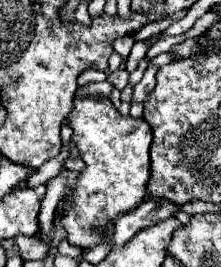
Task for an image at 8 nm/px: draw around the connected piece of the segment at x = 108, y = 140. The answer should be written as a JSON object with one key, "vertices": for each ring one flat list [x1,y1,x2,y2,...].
{"vertices":[[76,96,74,112,68,114,68,124,72,128,72,142,84,160,84,170,78,174,72,192,64,198,60,210,60,222,68,232,68,242,78,248,94,248,100,240,108,240,110,228,118,216,138,208,146,198,146,184,150,176,150,142,152,130,144,118,122,116,112,106,108,98,92,98,92,96]]}

